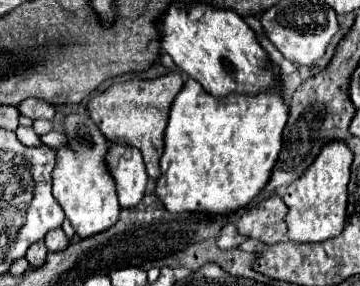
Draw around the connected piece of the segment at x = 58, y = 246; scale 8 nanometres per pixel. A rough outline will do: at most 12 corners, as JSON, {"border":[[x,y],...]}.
{"border":[[51,229],[45,235],[49,251],[63,251],[69,245],[63,229]]}

